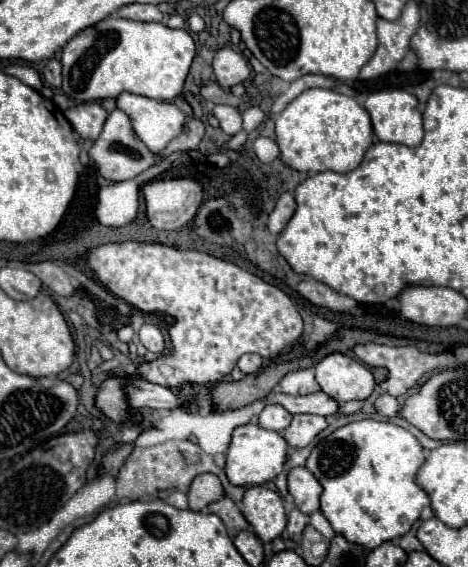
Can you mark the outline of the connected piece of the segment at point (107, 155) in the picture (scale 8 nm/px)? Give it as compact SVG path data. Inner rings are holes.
M114 109L108 115L102 133L92 143L88 155L96 163L100 177L104 177L108 181L136 179L140 173L144 173L148 167L152 167L156 163L156 155L138 139L138 135L134 135L134 129L132 129L132 123L130 123L128 115L124 111L120 111L120 109Z

